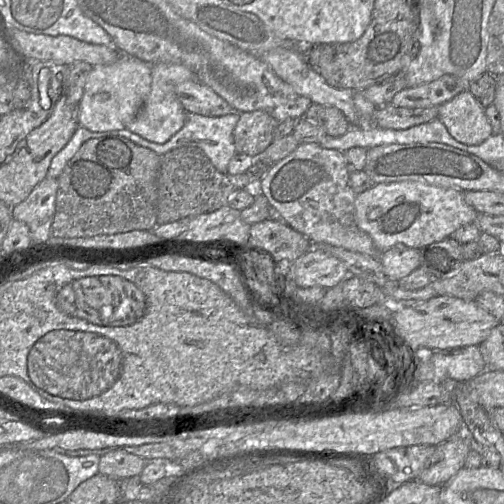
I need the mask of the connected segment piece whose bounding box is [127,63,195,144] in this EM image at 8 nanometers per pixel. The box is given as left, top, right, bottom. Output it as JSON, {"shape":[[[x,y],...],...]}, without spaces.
{"shape":[[[157,63],[151,65],[150,92],[136,118],[127,126],[131,132],[157,144],[167,142],[184,125],[187,112],[178,100],[175,88],[184,81],[195,80],[194,73],[183,65]]]}

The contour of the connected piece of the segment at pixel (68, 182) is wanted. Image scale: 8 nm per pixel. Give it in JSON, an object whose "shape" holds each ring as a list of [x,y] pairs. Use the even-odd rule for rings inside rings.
{"shape":[[[122,136],[89,139],[57,178],[51,236],[92,237],[149,230],[157,225],[157,179],[161,156]]]}

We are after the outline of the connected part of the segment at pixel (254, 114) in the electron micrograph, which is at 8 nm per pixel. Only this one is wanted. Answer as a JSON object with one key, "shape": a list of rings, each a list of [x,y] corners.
{"shape":[[[263,110],[239,113],[233,131],[237,154],[258,157],[275,139],[279,122]]]}

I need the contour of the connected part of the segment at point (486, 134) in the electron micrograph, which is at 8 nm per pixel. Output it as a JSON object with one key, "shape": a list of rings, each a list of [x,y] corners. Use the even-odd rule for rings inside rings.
{"shape":[[[469,90],[440,105],[438,119],[455,140],[465,145],[479,145],[493,135],[485,108]]]}

